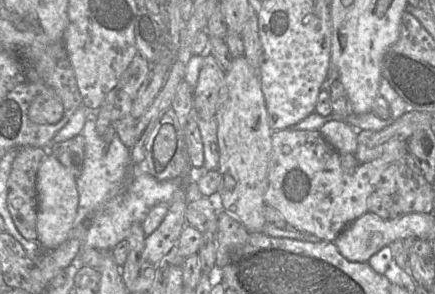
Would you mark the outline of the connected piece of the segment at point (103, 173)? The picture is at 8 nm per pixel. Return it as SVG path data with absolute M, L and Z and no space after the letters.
M97 110L87 113L81 134L84 138L84 162L77 178L78 206L73 226L89 221L82 250L96 248L112 251L117 243L128 237L134 223L142 223L148 212L159 203L171 203L182 180L158 181L147 172L144 160L131 164L129 149L117 134L109 144L96 132Z

